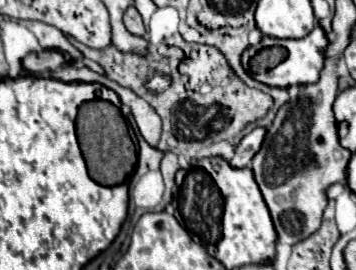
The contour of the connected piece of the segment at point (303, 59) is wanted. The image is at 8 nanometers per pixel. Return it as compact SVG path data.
M315 25L315 29L305 35L303 39L275 39L275 37L263 37L263 41L257 45L257 47L251 47L245 51L243 55L243 67L249 71L249 59L251 59L251 51L259 51L261 47L273 47L273 45L281 45L289 51L287 59L283 63L279 63L277 67L269 69L267 73L263 75L257 75L253 73L253 77L265 85L271 85L271 87L291 87L291 85L307 85L307 83L315 83L319 79L319 73L323 69L323 63L325 63L325 49L329 45L329 39L323 31L321 25Z

